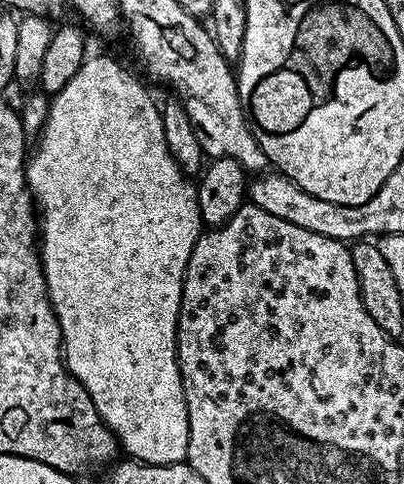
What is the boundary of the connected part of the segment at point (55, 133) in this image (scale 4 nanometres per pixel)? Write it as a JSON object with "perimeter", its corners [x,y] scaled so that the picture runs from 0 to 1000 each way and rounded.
{"perimeter":[[[213,118],[183,161],[153,188],[129,196],[121,244],[87,304],[92,312],[84,318],[79,312],[62,345],[62,374],[72,378],[72,399],[82,403],[97,436],[101,554],[111,562],[111,585],[121,591],[121,622],[131,626],[131,643],[146,661],[161,762],[200,787],[205,802],[215,802],[250,870],[287,897],[297,928],[307,936],[312,930],[322,948],[374,959],[458,955],[468,934],[468,862],[438,750],[438,655],[448,643],[448,591],[458,583],[458,556],[488,494],[502,481],[502,461],[485,382],[460,366],[413,306],[391,213],[379,213],[356,174],[324,147],[307,145],[285,122]]]}

